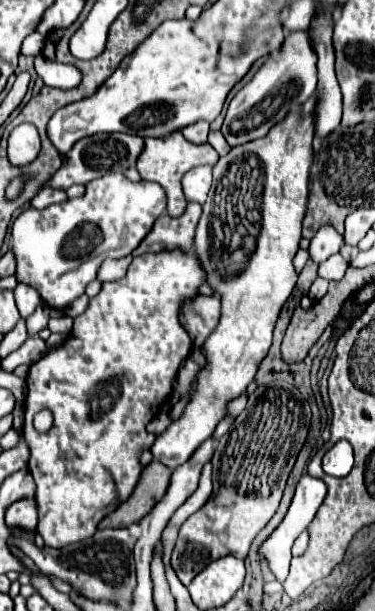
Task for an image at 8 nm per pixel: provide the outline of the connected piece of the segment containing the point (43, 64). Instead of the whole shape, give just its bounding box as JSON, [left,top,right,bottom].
[34,54,81,88]

